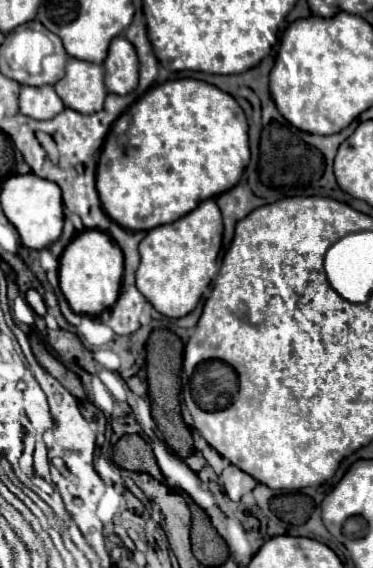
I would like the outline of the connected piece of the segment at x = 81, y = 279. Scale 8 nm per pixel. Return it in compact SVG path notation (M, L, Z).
M83 230L67 244L59 258L59 288L65 294L71 310L77 314L97 316L111 308L119 296L123 278L123 252L101 230Z

